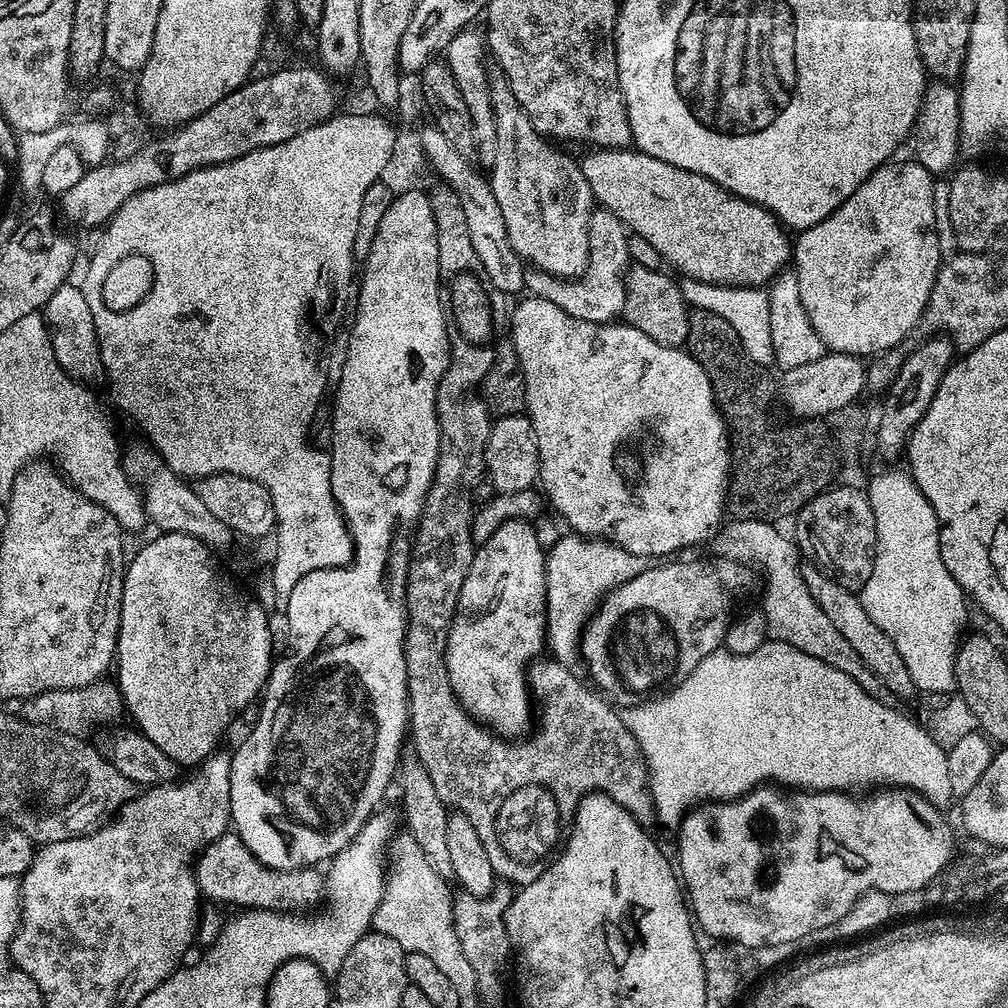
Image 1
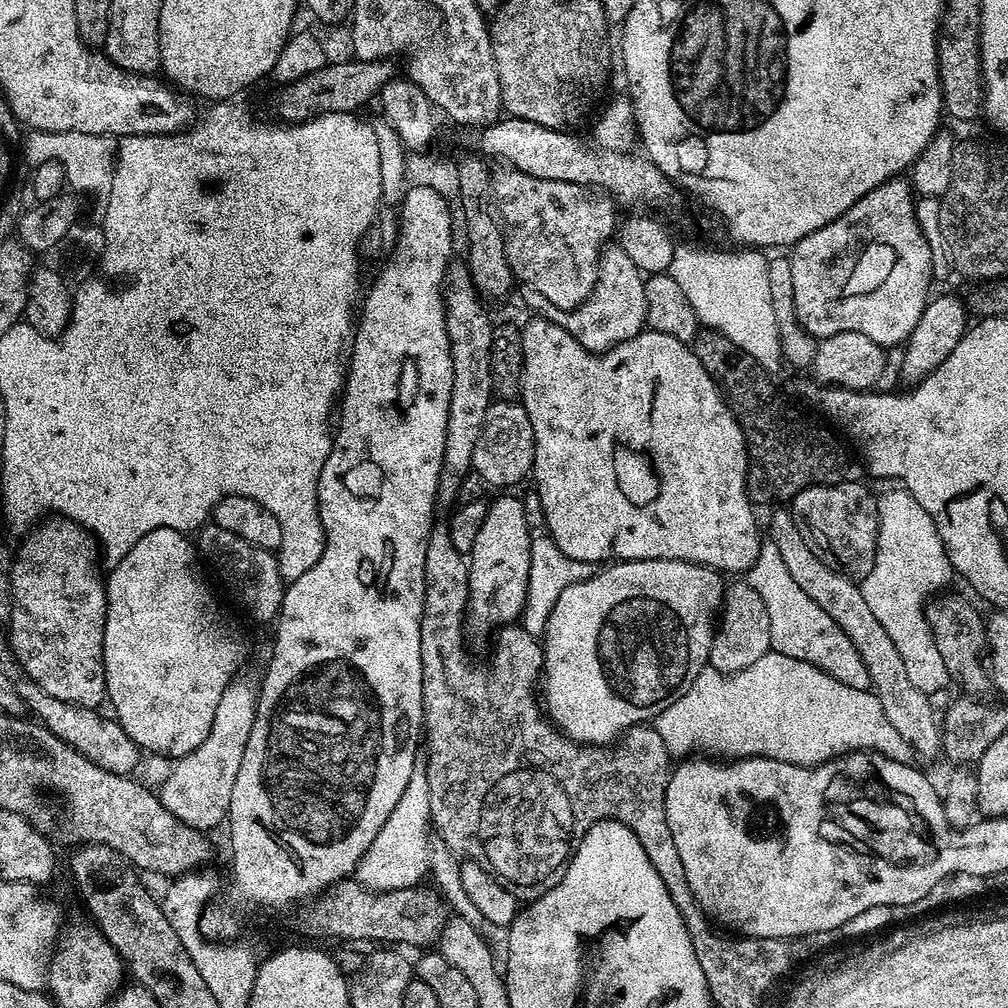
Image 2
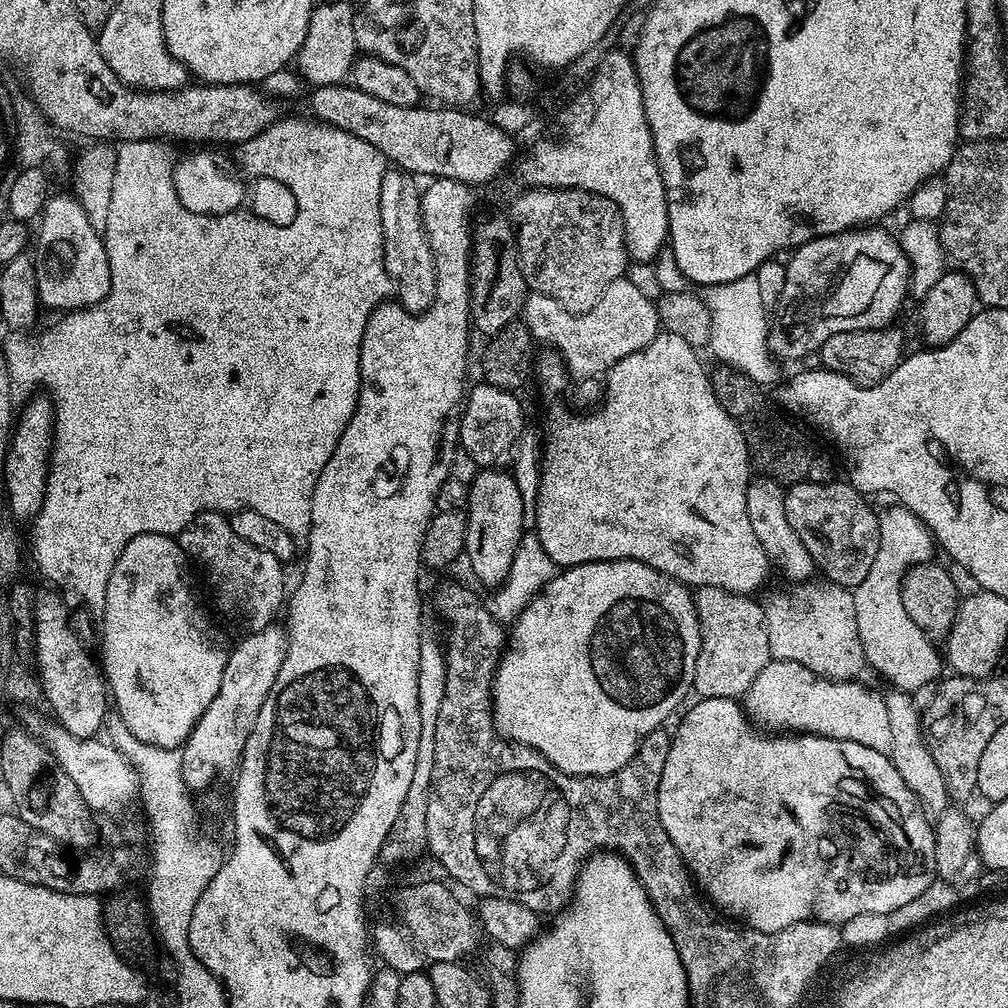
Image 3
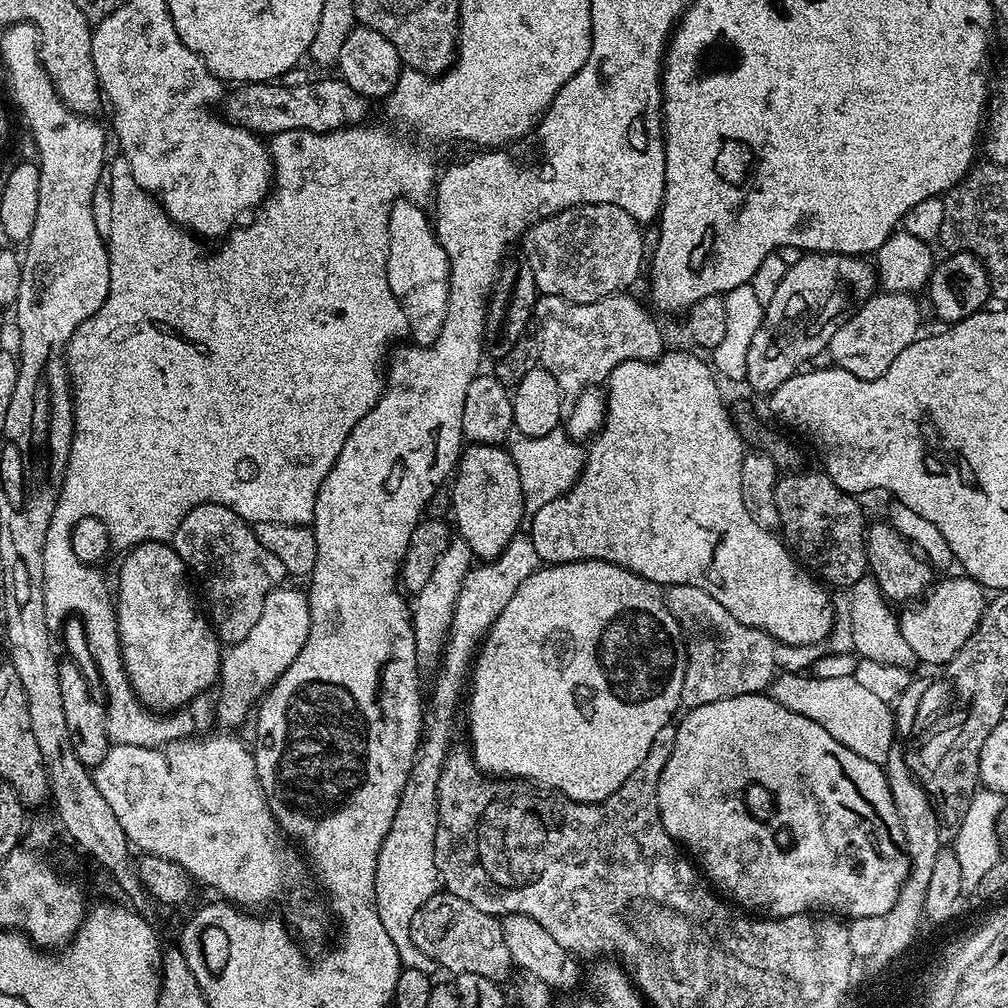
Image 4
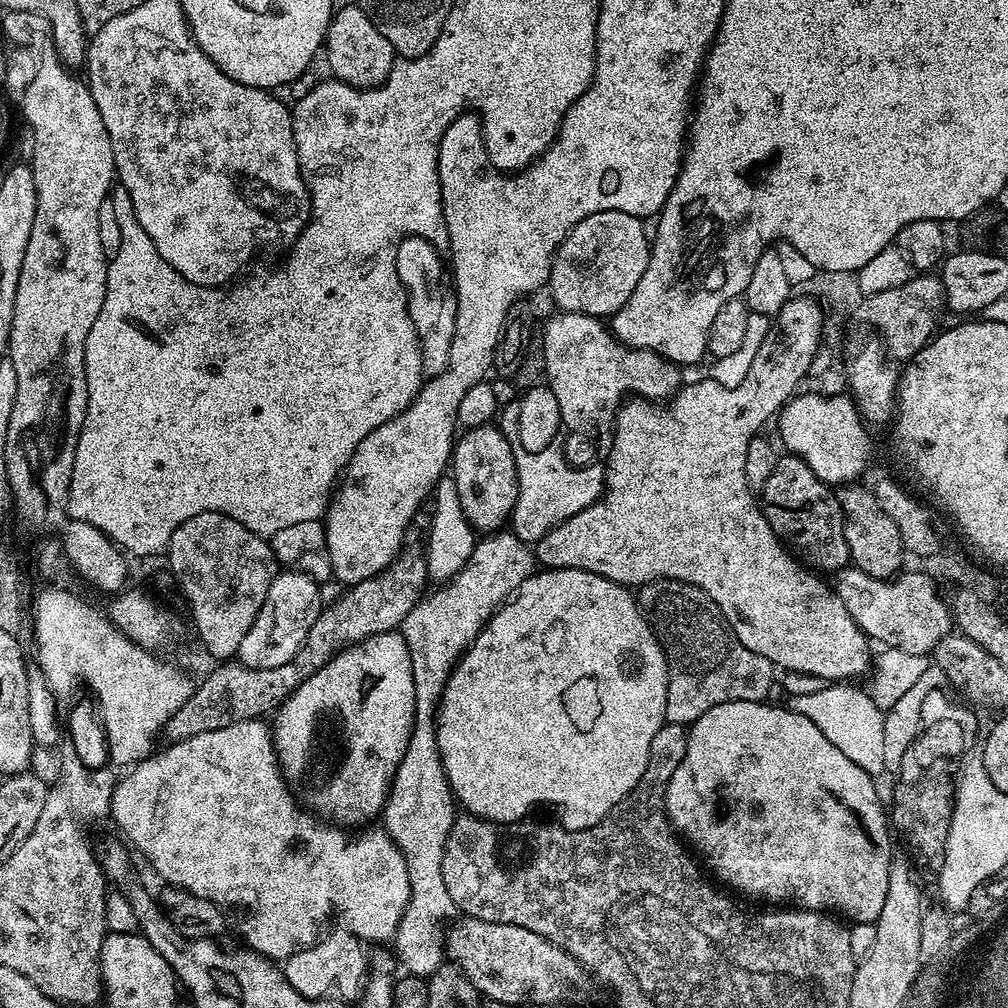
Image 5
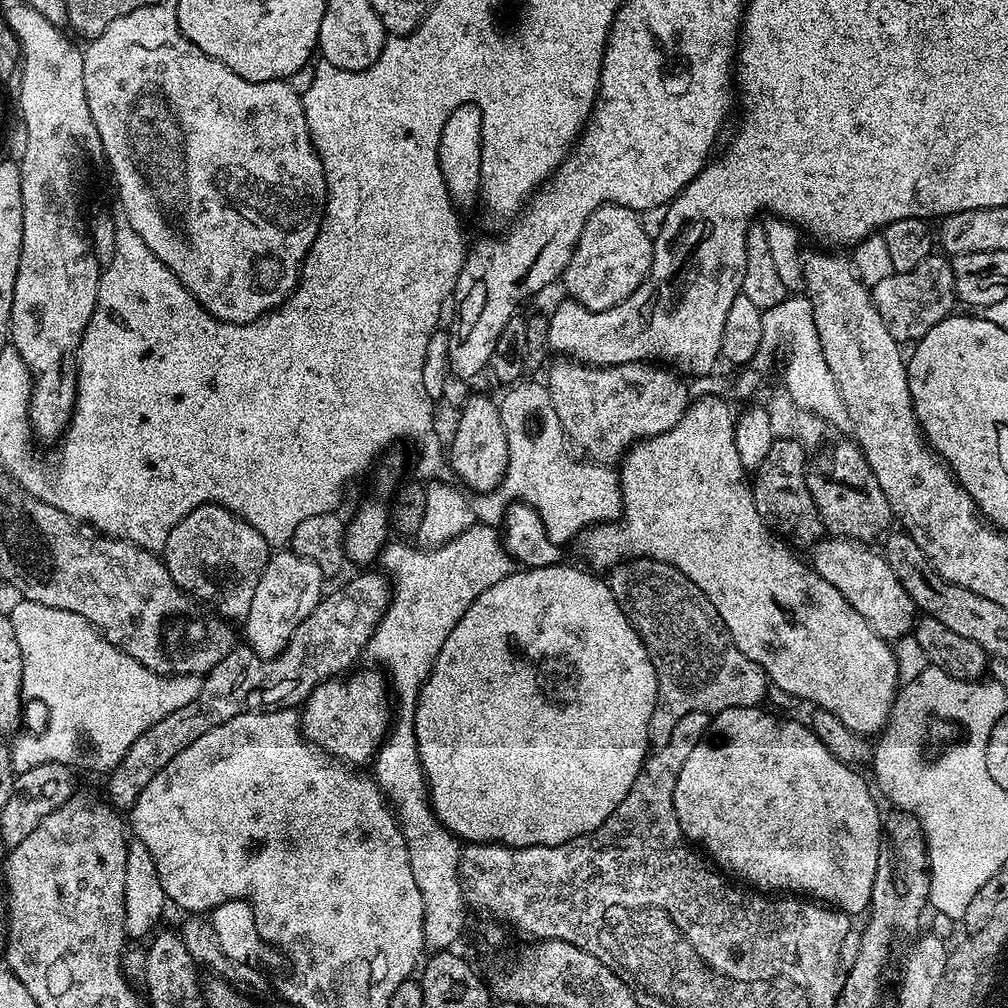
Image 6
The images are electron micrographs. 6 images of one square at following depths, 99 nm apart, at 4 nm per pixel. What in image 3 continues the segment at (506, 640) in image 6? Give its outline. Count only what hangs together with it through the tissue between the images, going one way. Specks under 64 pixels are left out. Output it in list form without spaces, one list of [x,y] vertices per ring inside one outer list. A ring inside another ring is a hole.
[[[595,560],[589,564],[575,564],[572,568],[566,568],[557,571],[550,583],[541,588],[540,593],[527,604],[522,610],[522,614],[511,625],[510,639],[507,641],[506,647],[501,655],[500,664],[497,665],[492,678],[492,687],[490,695],[492,697],[492,721],[496,723],[496,730],[504,737],[505,740],[513,744],[525,744],[534,750],[541,752],[550,763],[558,770],[562,770],[571,776],[609,776],[618,770],[622,770],[622,766],[626,766],[630,762],[630,758],[636,753],[636,745],[640,743],[644,737],[650,735],[655,728],[661,727],[665,722],[664,719],[679,706],[684,700],[687,692],[693,691],[692,679],[694,678],[694,662],[698,662],[698,650],[700,649],[700,623],[698,622],[698,614],[696,613],[696,601],[694,592],[689,585],[684,584],[681,580],[676,580],[666,573],[660,572],[657,568],[652,568],[648,564],[643,564],[637,560]]]

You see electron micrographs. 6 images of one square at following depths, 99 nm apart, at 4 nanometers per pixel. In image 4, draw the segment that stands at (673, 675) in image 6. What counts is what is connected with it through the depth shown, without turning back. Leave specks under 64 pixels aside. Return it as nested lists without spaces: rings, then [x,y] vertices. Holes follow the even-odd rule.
[[[674,584],[667,589],[668,608],[676,613],[672,616],[680,624],[680,634],[684,642],[684,677],[682,678],[681,705],[685,709],[706,706],[710,702],[722,702],[722,698],[734,698],[738,694],[763,693],[771,685],[778,669],[775,664],[777,645],[772,637],[756,628],[747,628],[742,622],[722,606],[722,602],[714,602],[706,590],[698,590],[698,586]]]

